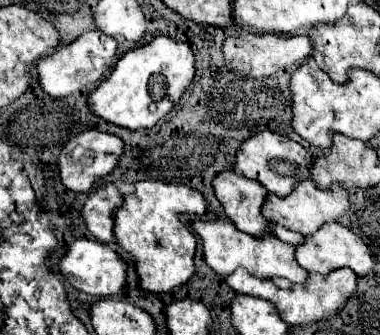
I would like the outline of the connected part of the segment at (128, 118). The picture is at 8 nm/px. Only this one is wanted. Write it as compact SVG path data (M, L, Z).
M154 37L148 45L122 55L100 87L88 95L90 109L108 123L126 129L150 129L180 101L196 75L196 59L186 43L170 37Z

